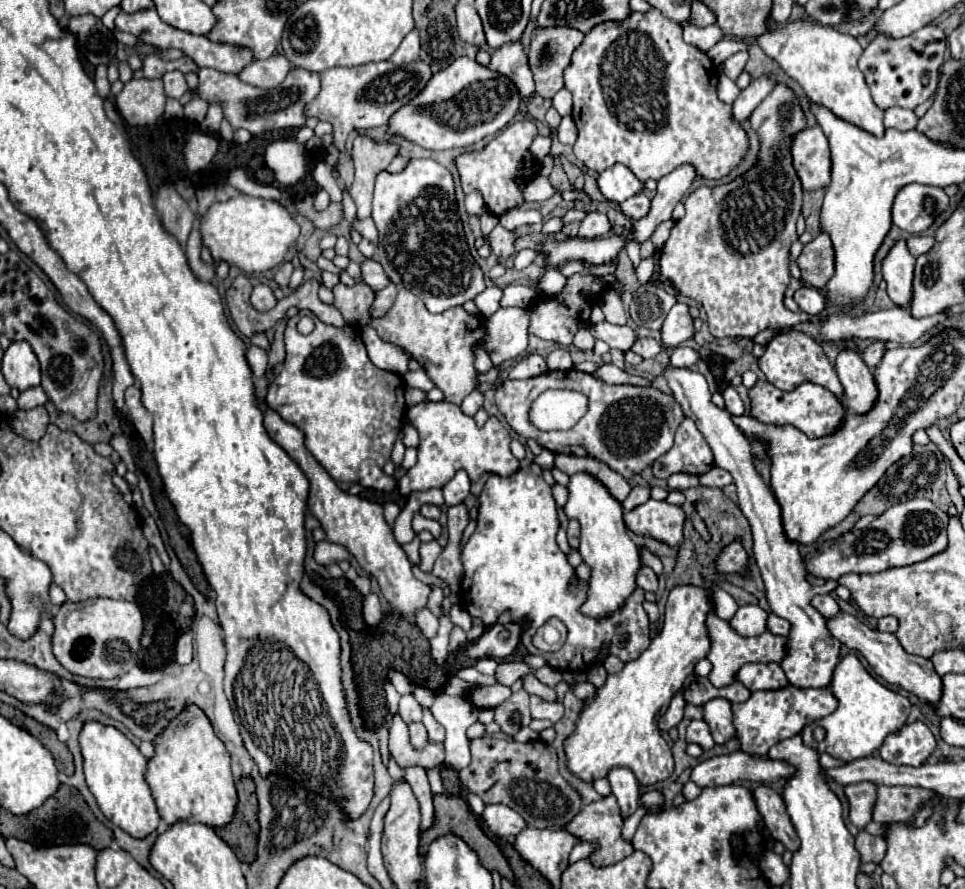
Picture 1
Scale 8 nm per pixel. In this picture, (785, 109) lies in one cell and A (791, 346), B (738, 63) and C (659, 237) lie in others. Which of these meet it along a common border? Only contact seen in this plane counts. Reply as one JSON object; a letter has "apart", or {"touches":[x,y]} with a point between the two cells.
{"A":{"touches":[784,328]},"B":"apart","C":{"touches":[668,236]}}

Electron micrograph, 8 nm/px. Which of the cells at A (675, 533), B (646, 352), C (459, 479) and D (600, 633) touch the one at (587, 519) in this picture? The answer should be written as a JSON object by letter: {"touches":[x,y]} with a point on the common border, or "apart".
{"A":{"touches":[624,520]},"B":"apart","C":"apart","D":{"touches":[607,617]}}

